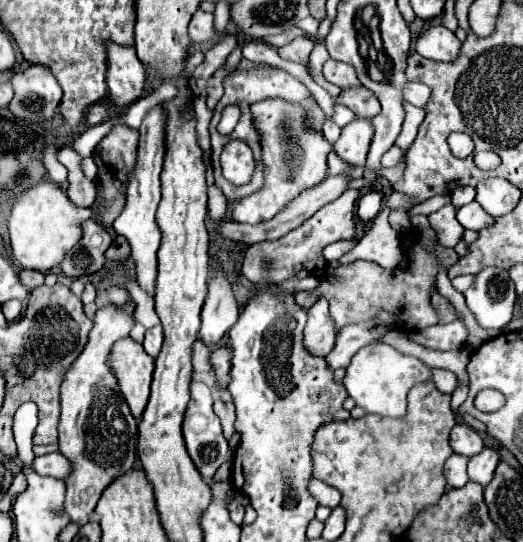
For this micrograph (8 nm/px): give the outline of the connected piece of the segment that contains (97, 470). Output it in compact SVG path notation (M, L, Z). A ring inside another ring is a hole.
M129 303L125 307L105 305L95 315L95 325L89 333L89 341L77 361L65 375L61 387L61 421L59 421L59 453L71 463L71 473L65 479L65 513L71 523L85 525L91 511L101 499L103 491L129 469L135 461L137 443L137 423L105 365L107 355L115 341L129 335L133 327L133 309Z

